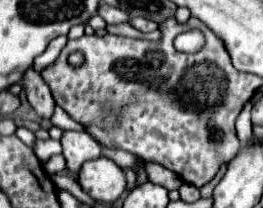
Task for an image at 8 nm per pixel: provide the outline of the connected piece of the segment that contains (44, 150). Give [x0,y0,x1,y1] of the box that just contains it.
[35,139,62,163]

